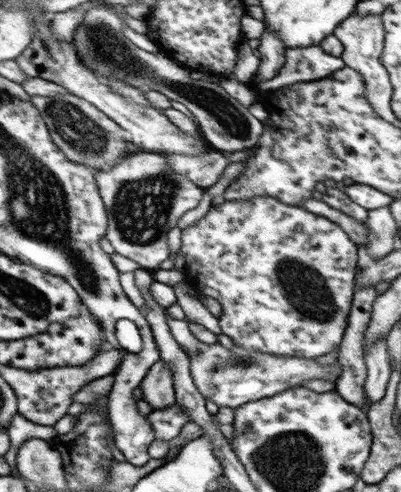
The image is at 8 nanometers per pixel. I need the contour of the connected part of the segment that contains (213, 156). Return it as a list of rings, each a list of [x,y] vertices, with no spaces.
[[[210,149],[204,156],[183,156],[168,154],[166,163],[181,177],[187,177],[195,185],[207,189],[214,185],[229,166],[229,156]]]

